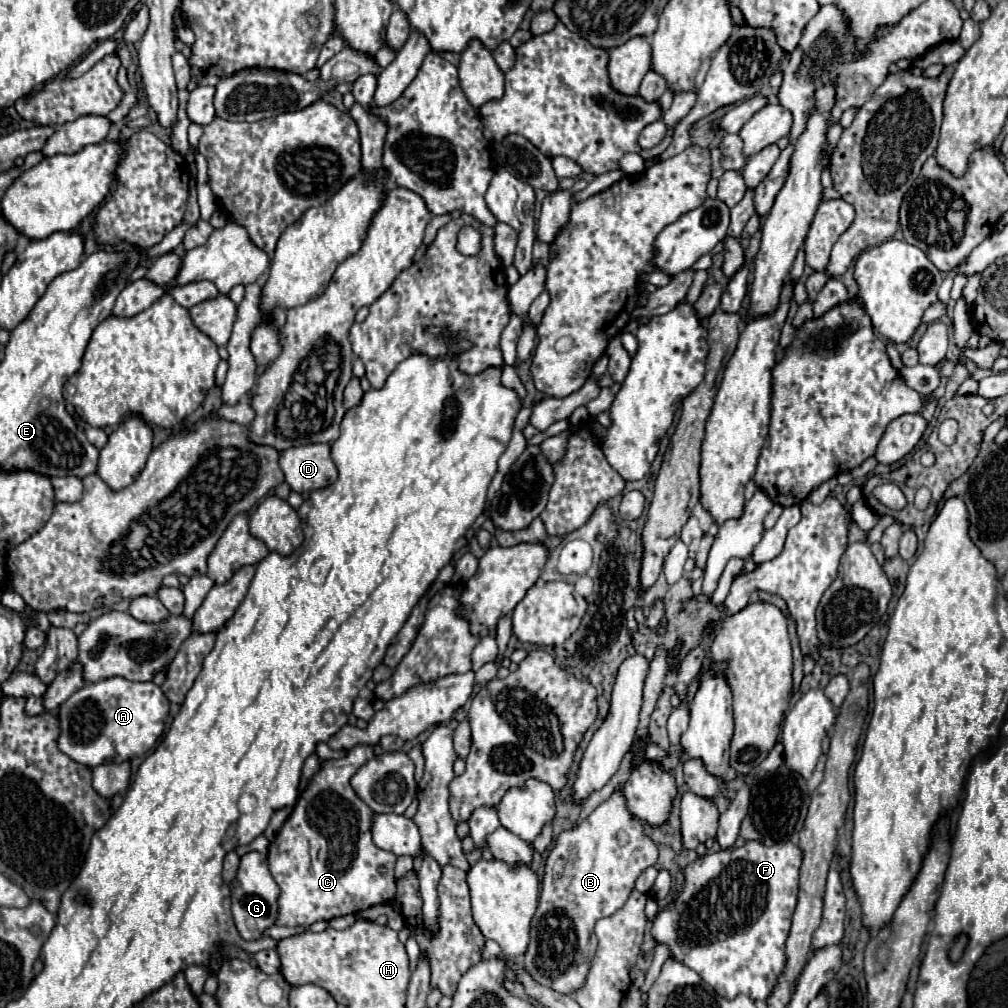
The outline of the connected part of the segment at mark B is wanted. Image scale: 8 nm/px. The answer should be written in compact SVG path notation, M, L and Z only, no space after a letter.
M623 786L617 788L603 804L599 804L593 810L593 814L585 818L575 830L565 830L557 838L555 848L549 852L545 864L543 892L539 898L535 918L531 922L531 944L527 948L527 954L523 956L523 964L527 966L529 974L539 984L549 986L563 994L575 992L579 986L583 986L587 970L591 966L591 954L595 954L597 946L593 932L595 922L603 916L615 914L615 910L623 906L623 902L629 898L633 890L637 876L645 868L655 866L657 856L659 856L657 844L643 832L641 822L627 808Z

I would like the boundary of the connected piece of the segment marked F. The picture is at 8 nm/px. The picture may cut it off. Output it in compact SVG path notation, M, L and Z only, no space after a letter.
M745 842L741 848L705 854L683 868L683 890L655 916L649 934L657 944L669 946L669 952L675 960L695 970L723 998L745 994L753 1000L765 1002L785 970L785 942L797 906L801 858L803 852L793 842L779 842L773 846L765 846L761 842Z

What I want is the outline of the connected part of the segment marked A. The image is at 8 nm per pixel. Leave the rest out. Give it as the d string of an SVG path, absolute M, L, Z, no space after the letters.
M107 678L83 684L57 710L61 734L57 746L71 760L95 768L105 762L125 762L147 754L165 730L169 700L153 682L131 682L125 678Z

